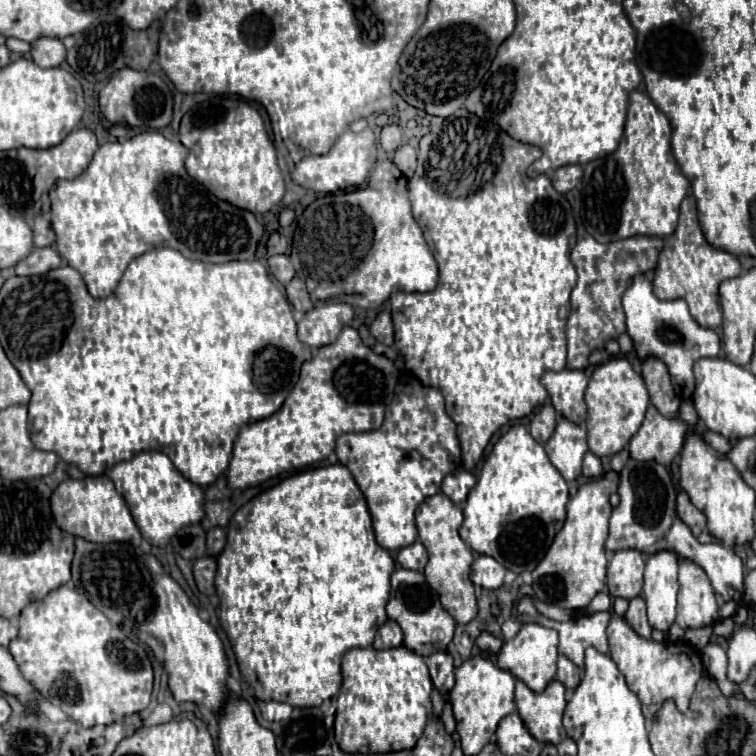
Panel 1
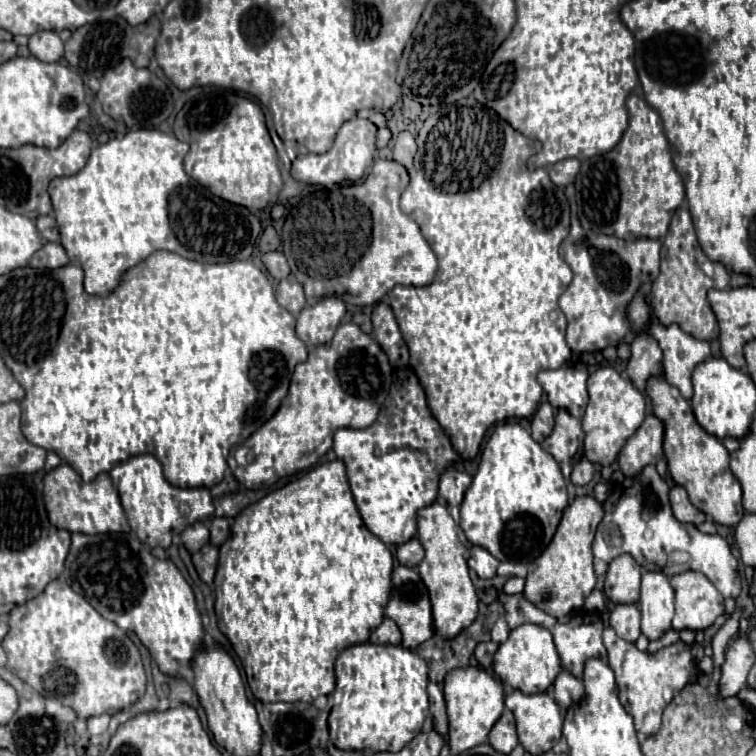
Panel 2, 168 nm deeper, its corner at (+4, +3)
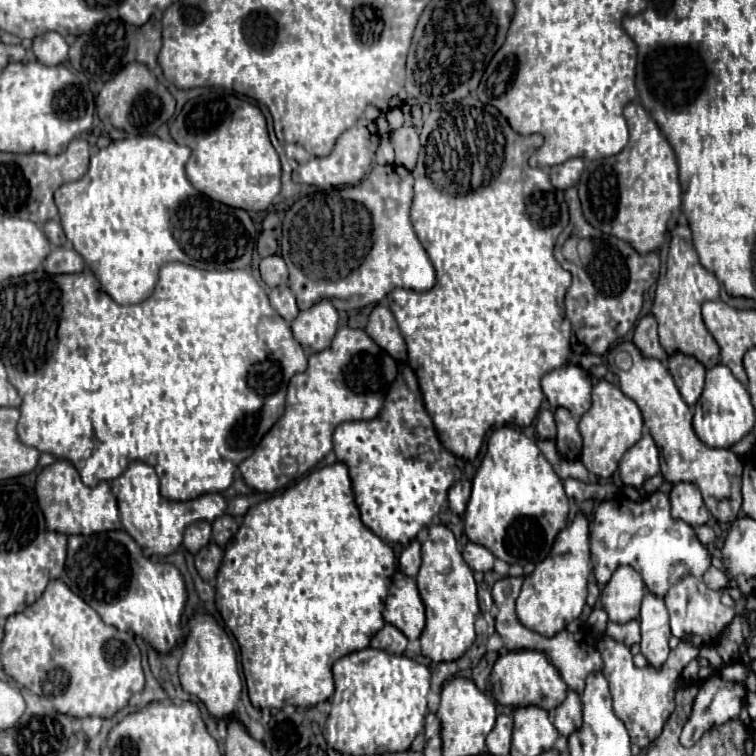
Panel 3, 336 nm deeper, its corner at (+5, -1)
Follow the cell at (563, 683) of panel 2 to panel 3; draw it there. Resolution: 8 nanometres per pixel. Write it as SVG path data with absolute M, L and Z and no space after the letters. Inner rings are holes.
M568 691L564 703L556 709L554 727L558 729L562 737L568 737L582 727L582 703L580 703L578 693Z

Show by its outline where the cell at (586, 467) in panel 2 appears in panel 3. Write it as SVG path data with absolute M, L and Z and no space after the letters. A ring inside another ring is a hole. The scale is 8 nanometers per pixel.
M566 479L566 481L564 481L566 495L568 495L568 497L574 497L576 501L584 501L584 499L586 499L586 495L584 495L586 487L588 487L588 485L582 483L582 481L578 481L578 479Z

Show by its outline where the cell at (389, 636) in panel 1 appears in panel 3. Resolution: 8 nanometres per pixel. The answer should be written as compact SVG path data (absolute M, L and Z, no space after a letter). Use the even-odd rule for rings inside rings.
M386 623L378 631L378 635L374 637L374 645L378 649L382 649L382 651L388 651L388 653L394 653L394 655L402 655L406 651L408 639L406 639L406 635L400 629L396 629L394 625Z

